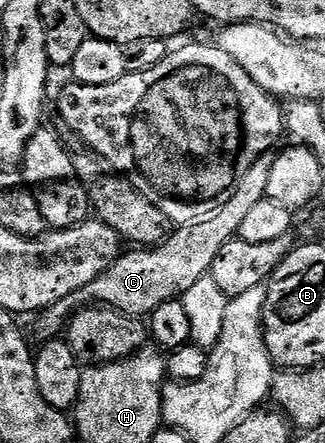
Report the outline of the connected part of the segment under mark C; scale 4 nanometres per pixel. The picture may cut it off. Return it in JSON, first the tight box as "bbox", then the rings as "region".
{"bbox":[38,151,275,338],"region":[[[273,151],[264,153],[240,178],[232,198],[220,206],[208,218],[204,218],[195,224],[183,224],[175,227],[170,235],[161,244],[145,250],[126,250],[114,261],[114,265],[100,278],[93,280],[88,286],[68,294],[68,298],[60,298],[52,306],[42,309],[38,320],[38,332],[42,338],[58,338],[66,331],[66,325],[71,316],[84,308],[97,302],[107,308],[114,308],[126,316],[135,318],[149,317],[156,306],[164,306],[164,302],[172,302],[179,299],[185,292],[192,290],[200,278],[210,275],[212,262],[216,262],[216,254],[220,254],[221,248],[229,240],[235,239],[244,222],[244,217],[253,210],[259,202],[267,199],[268,178],[272,171],[275,158]]]}

